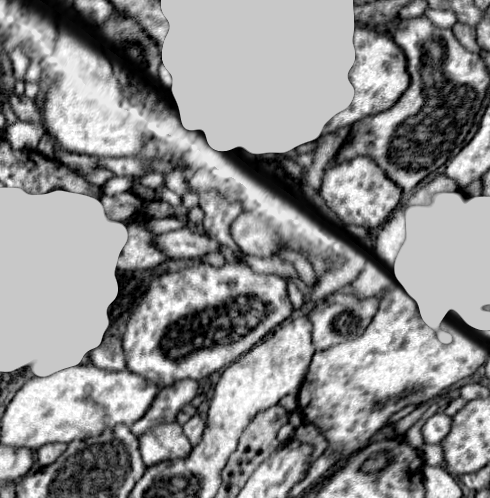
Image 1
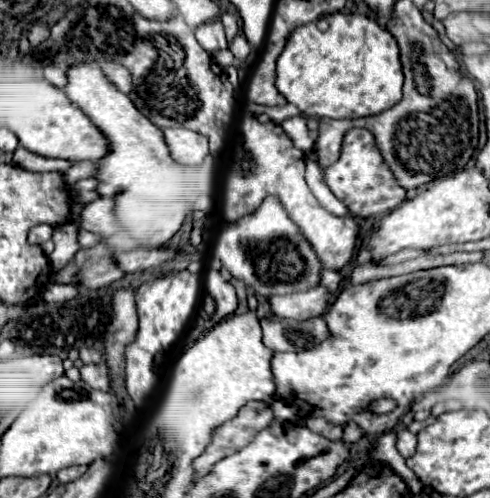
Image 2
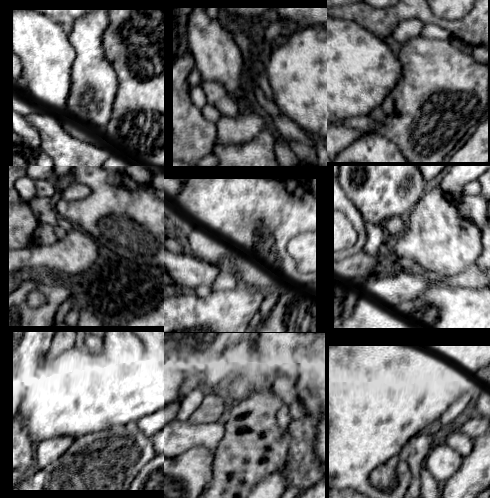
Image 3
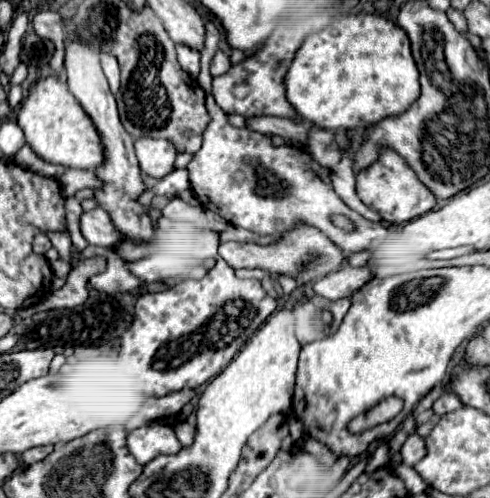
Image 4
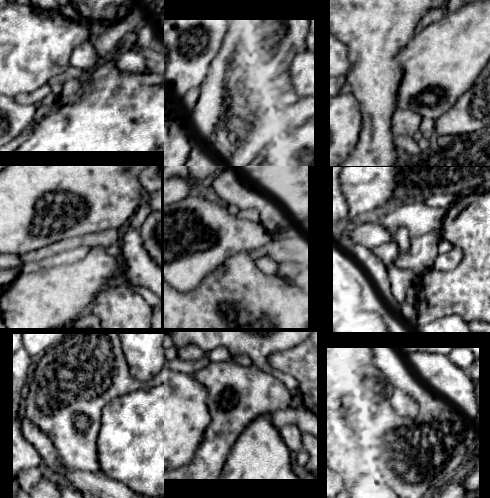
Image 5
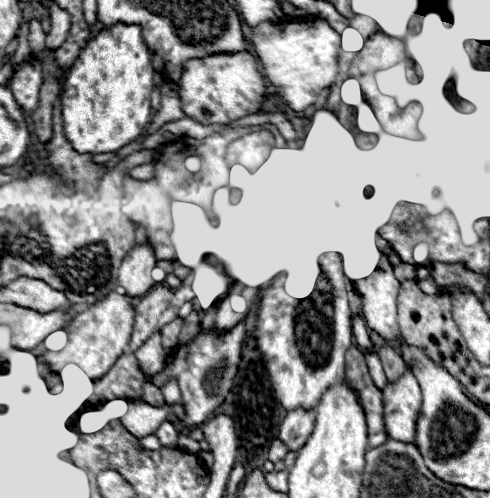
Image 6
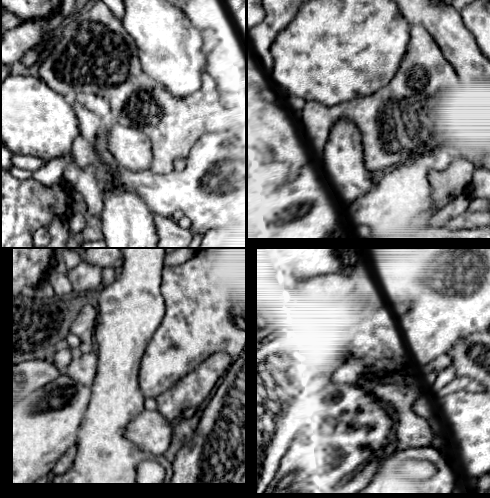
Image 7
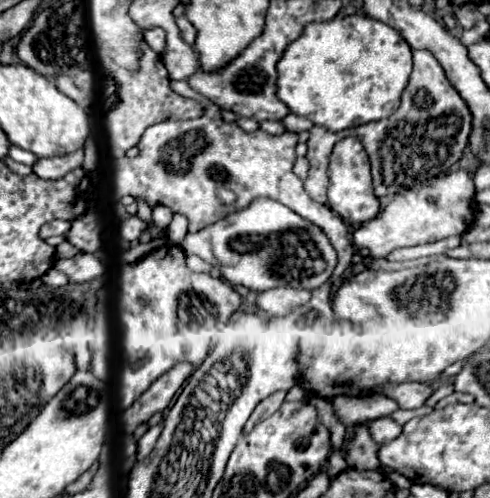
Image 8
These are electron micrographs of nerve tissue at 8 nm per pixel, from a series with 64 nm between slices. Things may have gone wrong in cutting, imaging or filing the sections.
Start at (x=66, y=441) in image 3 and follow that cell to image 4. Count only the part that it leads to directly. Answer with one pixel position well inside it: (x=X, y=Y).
(x=36, y=455)

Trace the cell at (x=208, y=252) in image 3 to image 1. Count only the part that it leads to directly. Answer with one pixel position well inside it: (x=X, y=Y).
(x=252, y=237)

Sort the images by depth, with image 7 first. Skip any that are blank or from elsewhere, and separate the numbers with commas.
7, 8, 5, 2, 4, 1, 6, 3

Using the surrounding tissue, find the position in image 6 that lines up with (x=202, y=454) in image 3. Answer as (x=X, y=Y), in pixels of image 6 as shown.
(x=430, y=381)

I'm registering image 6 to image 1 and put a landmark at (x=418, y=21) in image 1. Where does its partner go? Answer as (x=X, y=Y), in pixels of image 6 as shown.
(x=95, y=1)

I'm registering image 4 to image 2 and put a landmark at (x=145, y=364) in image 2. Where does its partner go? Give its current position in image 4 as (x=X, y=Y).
(x=141, y=360)

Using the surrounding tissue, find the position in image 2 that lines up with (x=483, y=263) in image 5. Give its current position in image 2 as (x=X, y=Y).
(x=1, y=226)

